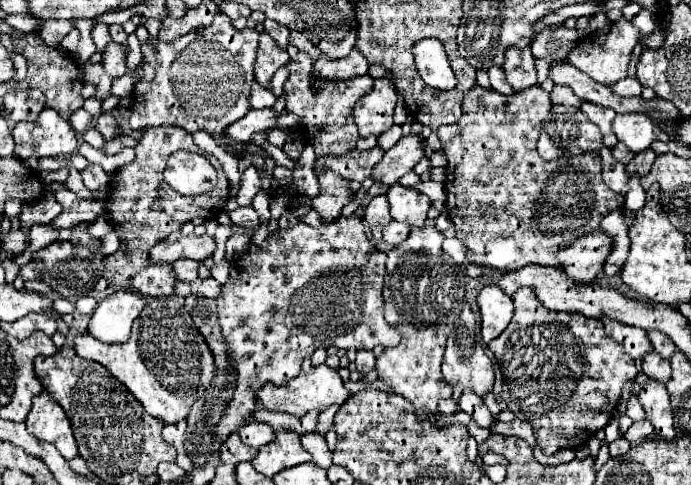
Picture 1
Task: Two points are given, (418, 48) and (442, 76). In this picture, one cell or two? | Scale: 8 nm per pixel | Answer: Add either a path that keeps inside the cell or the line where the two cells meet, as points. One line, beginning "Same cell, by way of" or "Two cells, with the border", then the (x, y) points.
Same cell, by way of (431, 62)

